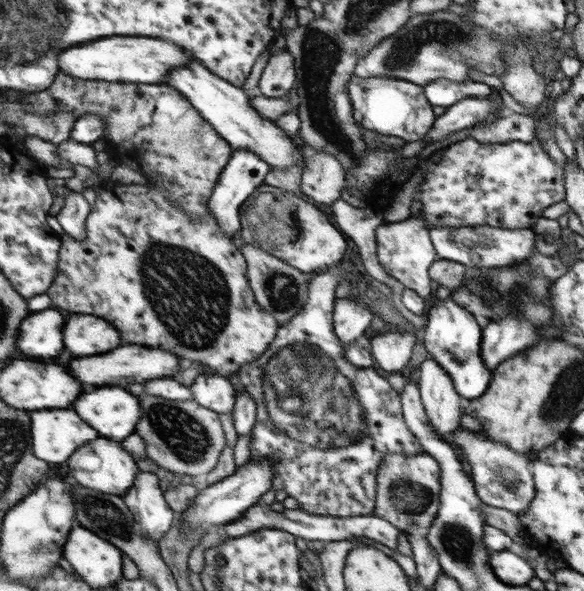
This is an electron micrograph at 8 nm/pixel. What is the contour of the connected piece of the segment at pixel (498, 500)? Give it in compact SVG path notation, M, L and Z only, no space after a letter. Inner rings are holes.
M458 428L451 439L459 449L460 455L471 465L472 481L475 481L475 492L483 504L492 507L505 507L513 513L529 510L529 504L535 497L534 478L532 477L531 460L522 453L516 453L507 445L488 439L480 432L471 432Z

